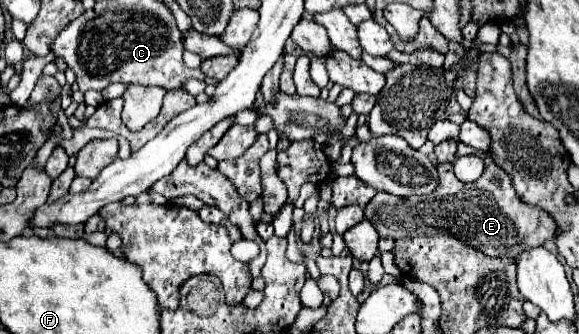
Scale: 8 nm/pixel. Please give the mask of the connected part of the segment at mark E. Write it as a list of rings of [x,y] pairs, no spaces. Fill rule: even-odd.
[[[466,144],[458,146],[458,158],[466,154],[476,154],[484,160],[484,172],[476,182],[460,182],[454,174],[454,166],[450,162],[438,166],[440,174],[440,186],[434,190],[432,196],[410,196],[410,198],[398,198],[386,192],[378,192],[370,204],[366,206],[366,218],[374,224],[378,234],[392,236],[394,240],[404,236],[434,236],[434,234],[452,234],[464,244],[478,248],[480,252],[488,256],[510,256],[518,258],[524,250],[542,246],[548,240],[554,240],[558,236],[558,224],[554,218],[550,218],[544,210],[534,208],[526,202],[522,202],[514,194],[514,186],[510,182],[510,176],[506,176],[506,170],[502,170],[494,158],[486,152],[478,152]],[[494,178],[500,178],[502,184],[496,184]]]

